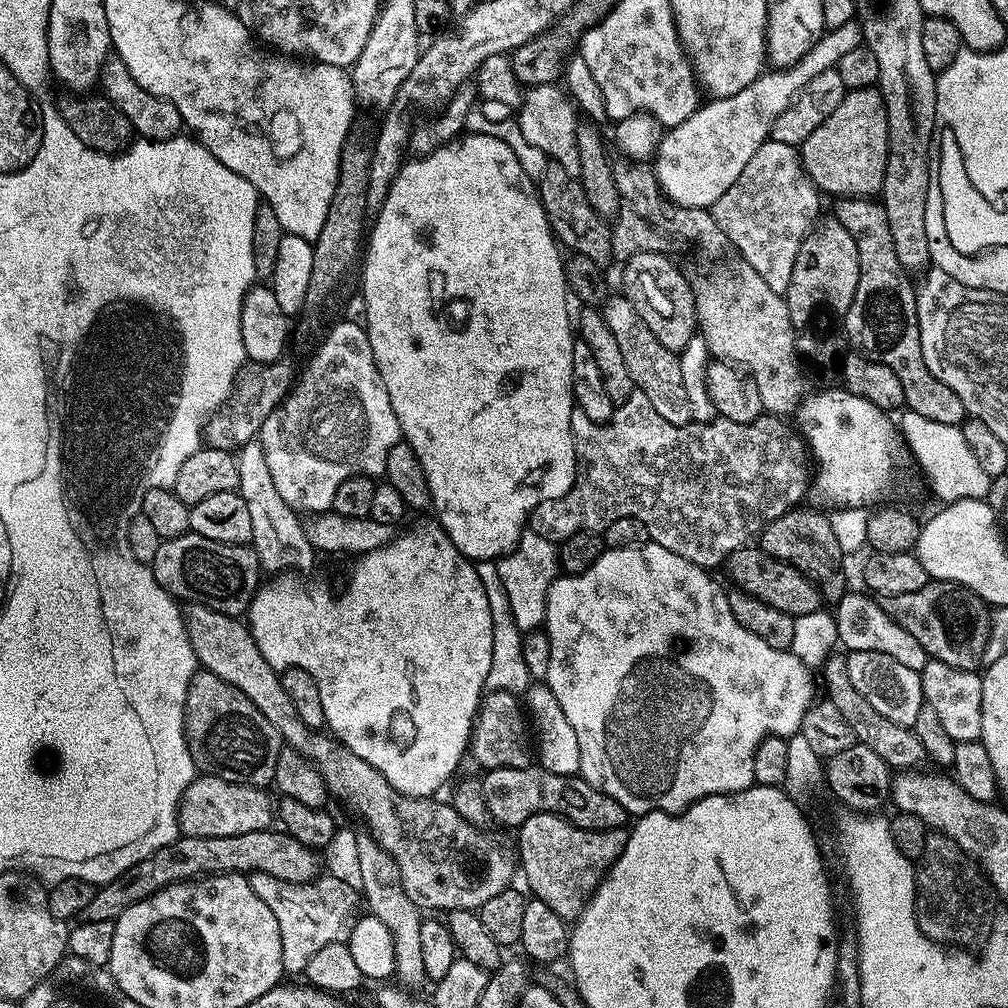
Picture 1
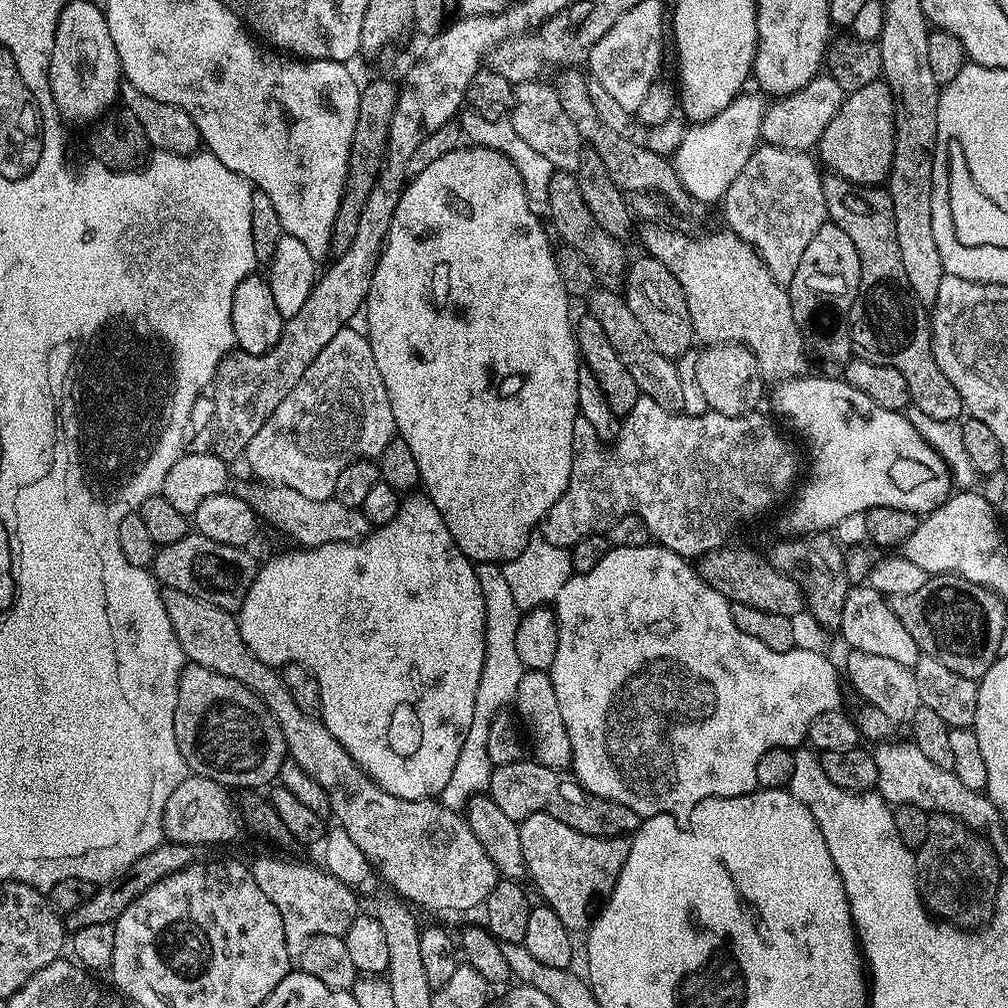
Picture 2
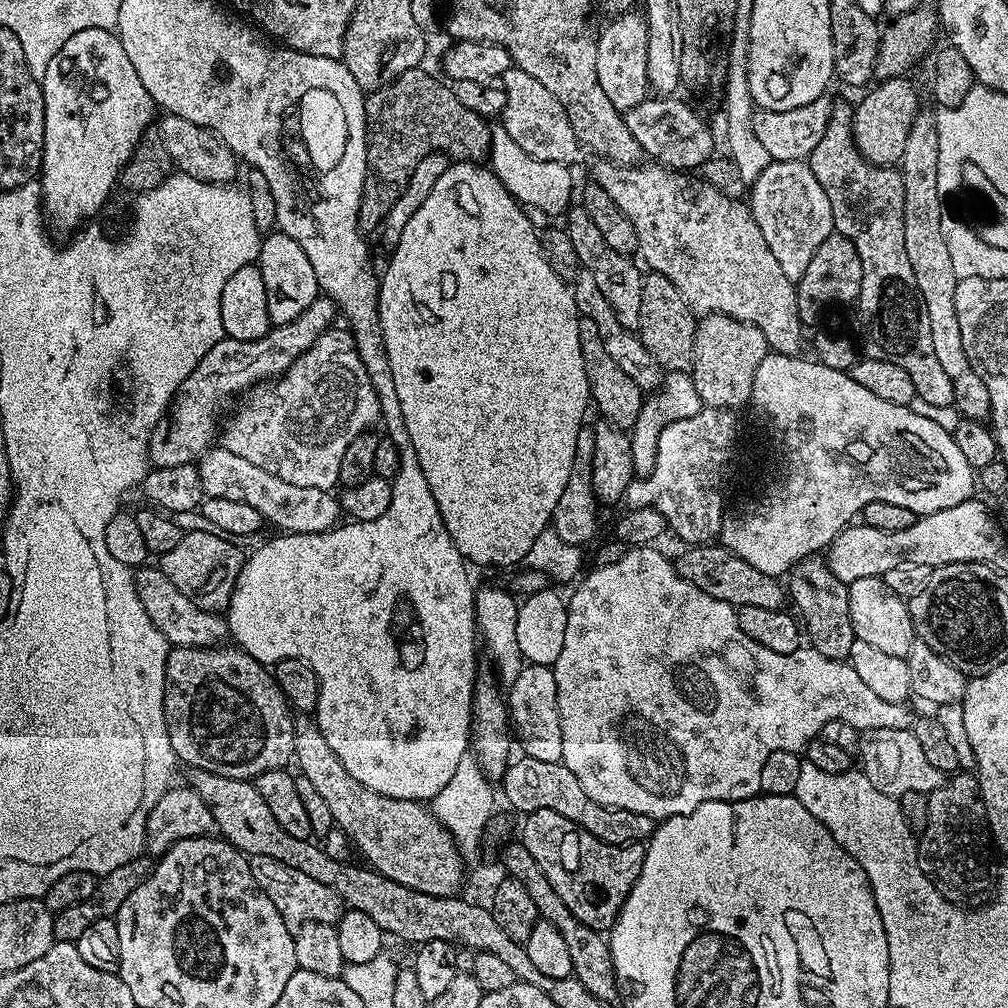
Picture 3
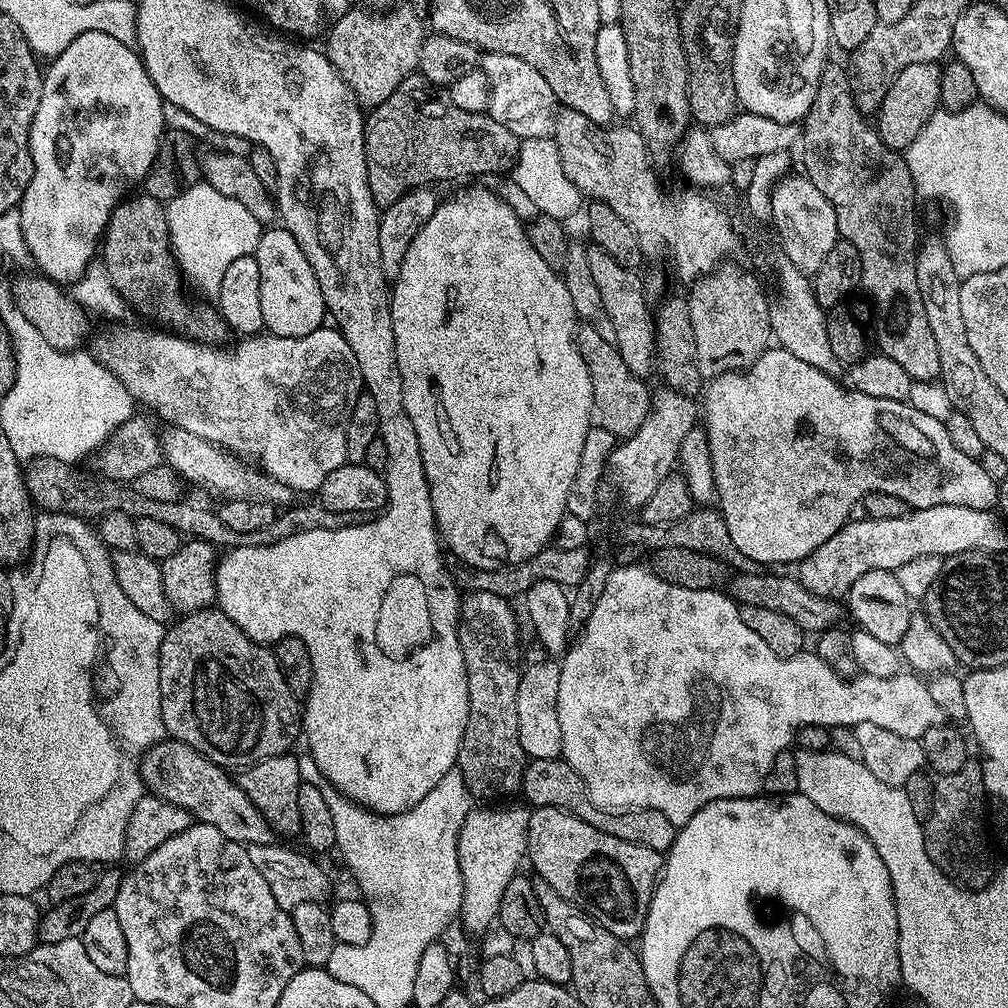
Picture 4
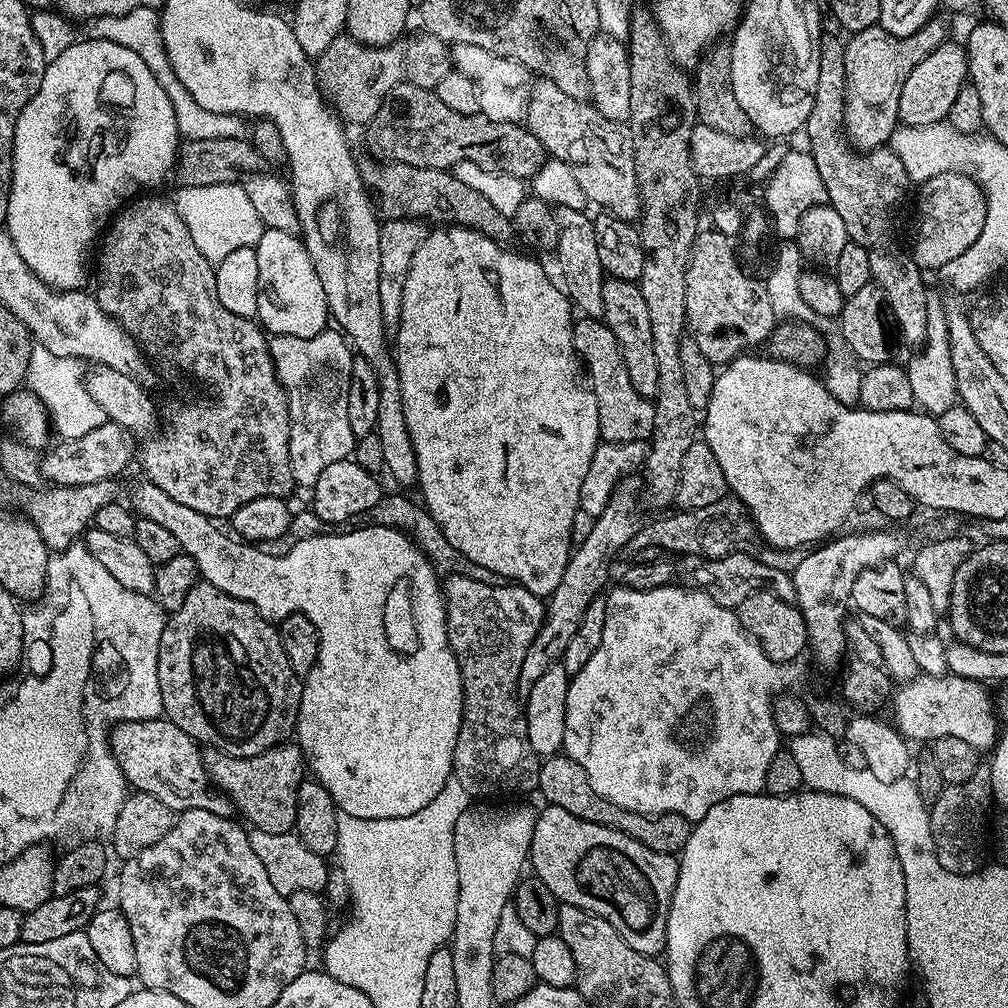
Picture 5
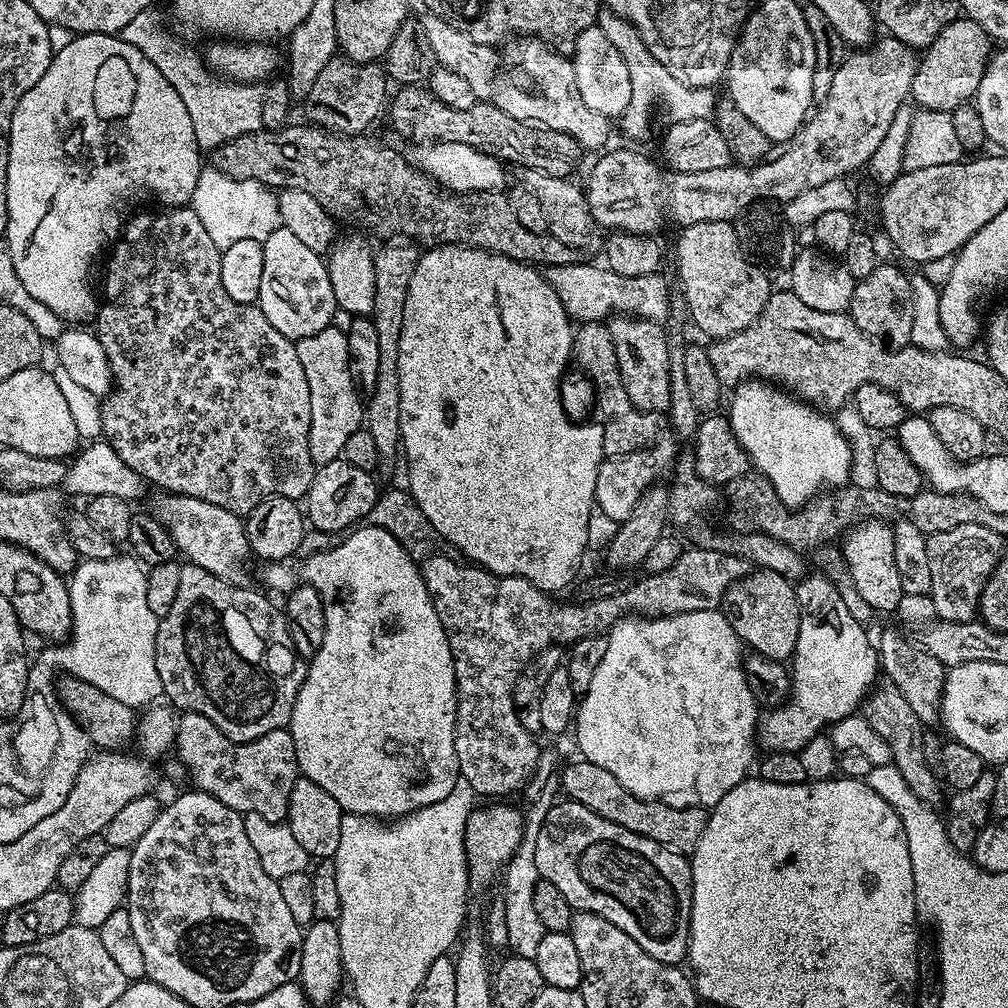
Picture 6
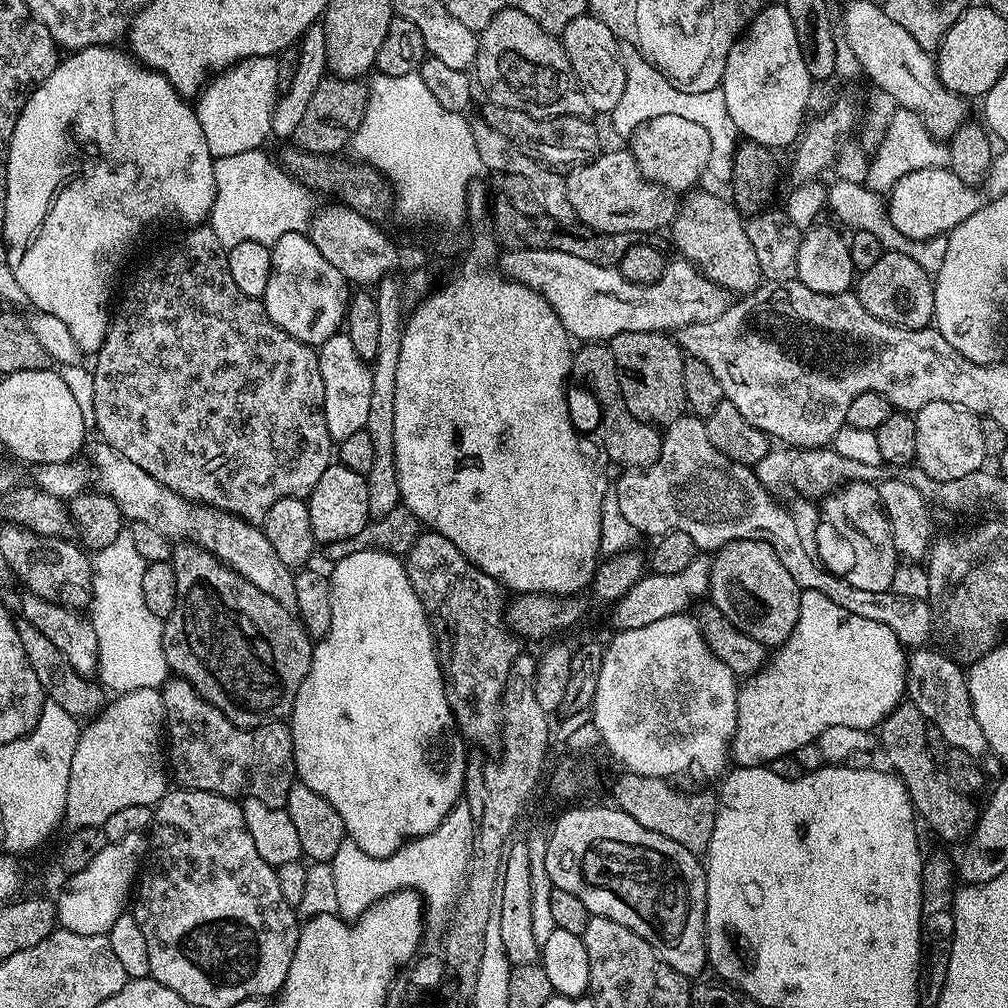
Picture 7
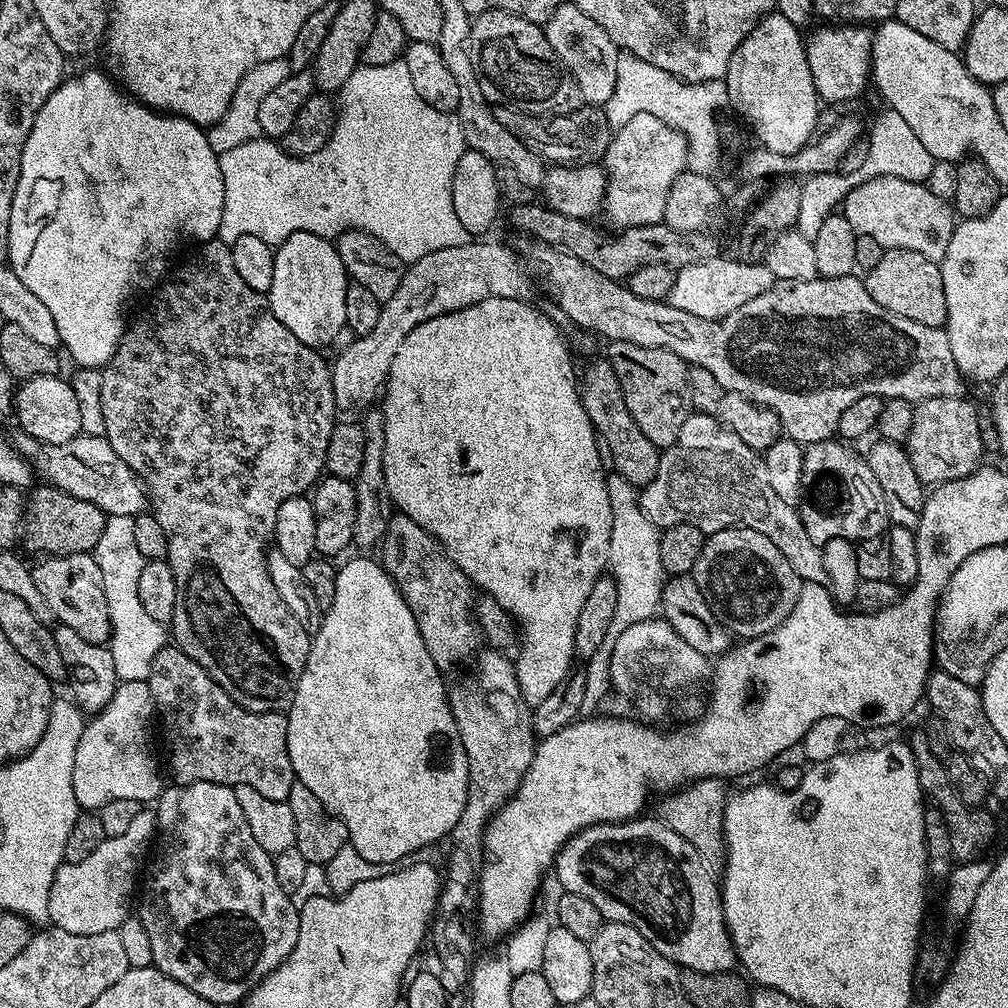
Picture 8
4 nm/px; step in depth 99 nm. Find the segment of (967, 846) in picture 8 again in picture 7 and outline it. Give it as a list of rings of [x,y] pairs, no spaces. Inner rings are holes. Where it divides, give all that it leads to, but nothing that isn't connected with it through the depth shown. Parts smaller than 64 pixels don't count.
[[[902,702],[888,717],[880,723],[878,744],[888,755],[891,771],[903,781],[912,799],[912,807],[916,809],[919,819],[924,820],[944,840],[967,841],[976,828],[978,808],[971,804],[965,793],[959,792],[948,773],[932,756],[927,748],[926,730],[928,721],[924,719],[922,710],[911,702]]]

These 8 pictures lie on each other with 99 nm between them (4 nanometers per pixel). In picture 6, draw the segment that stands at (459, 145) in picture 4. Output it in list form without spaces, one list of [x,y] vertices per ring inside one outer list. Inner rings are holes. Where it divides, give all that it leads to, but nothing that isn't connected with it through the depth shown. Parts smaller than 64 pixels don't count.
[[[400,86],[391,97],[390,112],[391,108],[393,126],[408,140],[462,142],[508,166],[516,164],[520,168],[536,168],[551,176],[571,177],[582,155],[579,142],[568,132],[555,132],[510,118],[510,114],[503,112],[493,102],[477,102],[470,106],[470,110],[454,110],[438,102],[427,87]]]

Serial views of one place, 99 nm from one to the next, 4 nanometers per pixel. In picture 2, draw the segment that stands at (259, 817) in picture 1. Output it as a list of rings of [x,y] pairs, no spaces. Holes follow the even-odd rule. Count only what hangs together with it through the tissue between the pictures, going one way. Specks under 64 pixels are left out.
[[[185,775],[183,782],[170,794],[162,814],[164,835],[174,844],[228,844],[242,829],[238,808],[232,805],[233,793],[223,784],[205,776]]]

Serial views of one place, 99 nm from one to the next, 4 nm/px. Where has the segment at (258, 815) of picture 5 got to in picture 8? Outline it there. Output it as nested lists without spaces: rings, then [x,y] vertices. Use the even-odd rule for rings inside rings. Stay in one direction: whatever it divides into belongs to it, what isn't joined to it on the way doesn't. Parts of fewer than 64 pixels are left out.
[[[166,646],[158,650],[148,672],[147,682],[153,695],[158,728],[164,731],[164,748],[168,751],[168,768],[177,784],[190,782],[218,782],[235,786],[250,786],[266,798],[287,800],[292,785],[297,783],[288,749],[288,718],[284,712],[248,712],[238,706],[210,678],[198,662],[190,659],[182,649]]]

